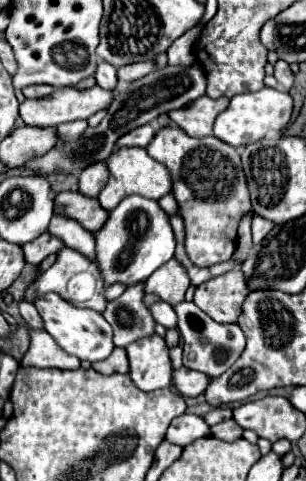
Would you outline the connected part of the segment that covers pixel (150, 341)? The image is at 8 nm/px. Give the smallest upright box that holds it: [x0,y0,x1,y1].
[127,334,171,392]

